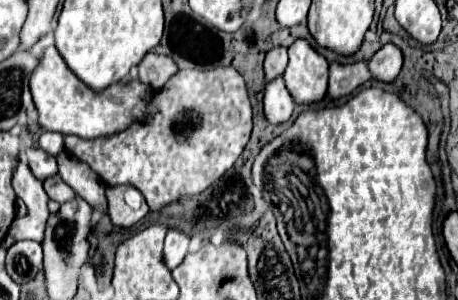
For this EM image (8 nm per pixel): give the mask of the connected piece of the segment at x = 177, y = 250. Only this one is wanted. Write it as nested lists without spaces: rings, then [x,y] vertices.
[[[169,231],[165,237],[165,267],[169,271],[173,271],[177,265],[181,265],[181,261],[187,255],[187,245],[189,245],[189,237],[181,231]]]

